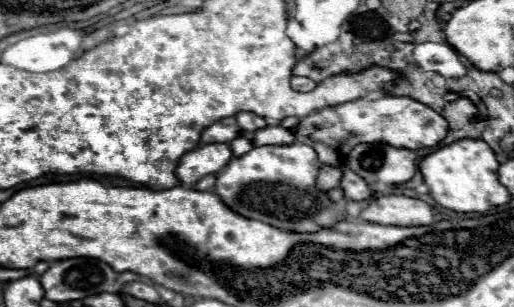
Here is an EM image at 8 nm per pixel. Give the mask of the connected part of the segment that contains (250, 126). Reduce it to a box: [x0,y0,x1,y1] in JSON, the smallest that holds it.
[235,112,267,134]

